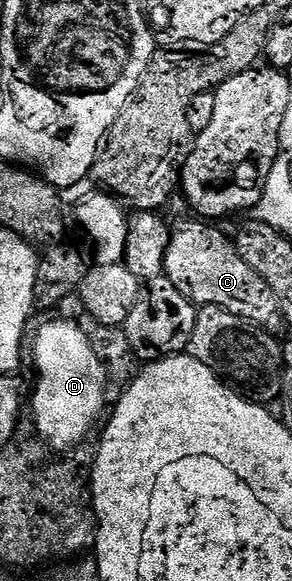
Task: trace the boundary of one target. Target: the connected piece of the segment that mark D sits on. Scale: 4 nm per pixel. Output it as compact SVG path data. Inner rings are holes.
M56 317L53 323L44 323L40 327L40 332L36 335L36 388L32 391L32 399L30 395L30 407L32 403L32 419L36 422L39 438L47 441L53 448L72 447L82 444L82 437L84 435L84 427L88 427L88 423L97 421L95 418L96 408L103 405L106 401L104 395L104 387L106 388L106 372L104 364L101 362L96 350L92 348L92 340L88 337L88 332L79 322L69 321L63 317Z

